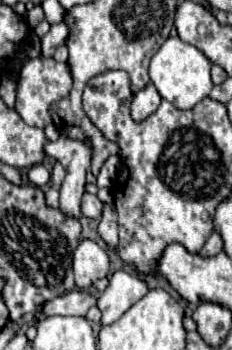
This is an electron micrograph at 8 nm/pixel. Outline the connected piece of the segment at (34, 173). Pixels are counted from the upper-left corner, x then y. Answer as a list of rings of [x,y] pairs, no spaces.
[[[37,164],[30,168],[27,173],[27,178],[30,183],[41,187],[49,181],[50,172],[43,164]]]

